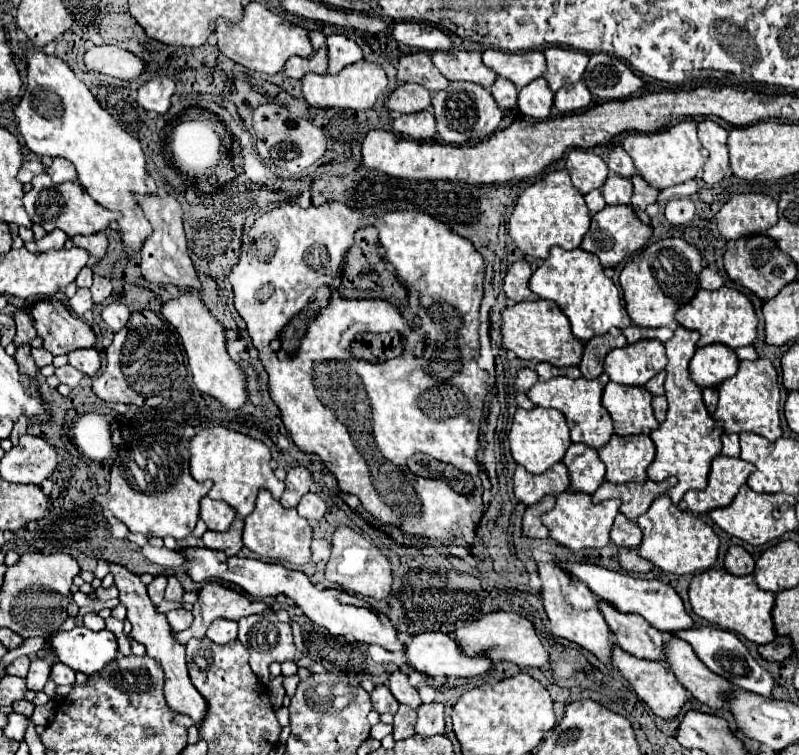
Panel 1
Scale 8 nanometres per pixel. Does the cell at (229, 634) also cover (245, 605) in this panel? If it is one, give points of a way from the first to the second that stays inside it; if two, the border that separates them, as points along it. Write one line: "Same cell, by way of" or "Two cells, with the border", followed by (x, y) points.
Two cells, with the border (206, 636), (206, 631), (208, 631), (210, 625), (219, 618), (237, 622)

